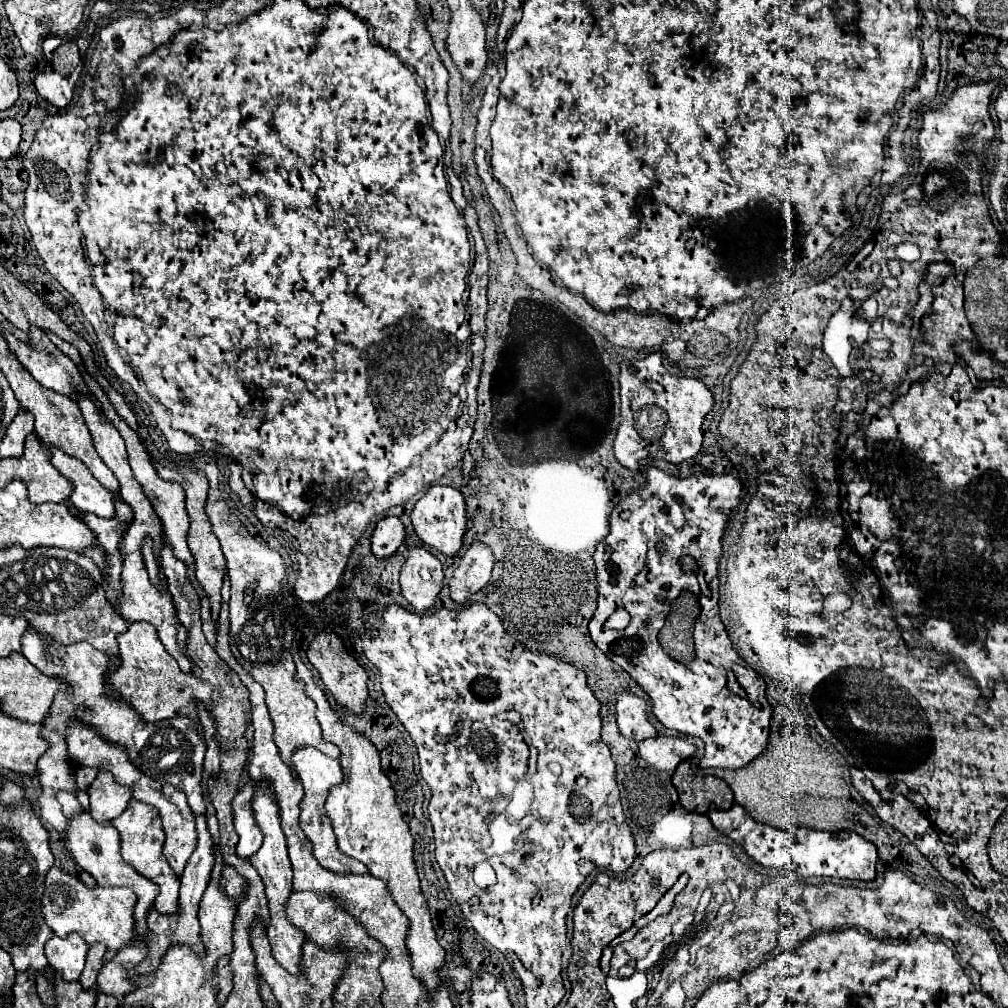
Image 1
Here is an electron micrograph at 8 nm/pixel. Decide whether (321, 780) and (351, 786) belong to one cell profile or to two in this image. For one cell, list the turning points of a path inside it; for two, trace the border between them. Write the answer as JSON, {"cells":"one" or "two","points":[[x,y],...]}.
{"cells":"two","points":[[339,759],[343,773],[342,782],[329,790],[329,795],[325,802],[325,810],[335,833],[339,850],[351,858],[360,860],[365,865]]}

